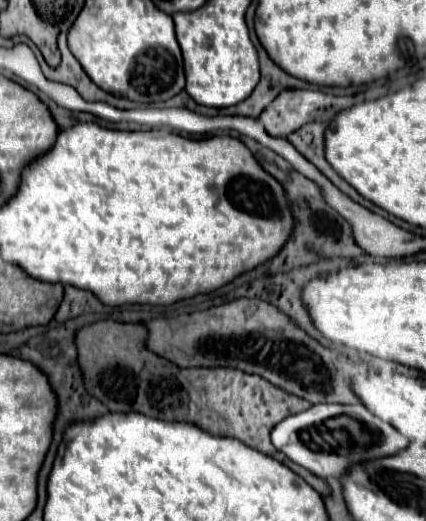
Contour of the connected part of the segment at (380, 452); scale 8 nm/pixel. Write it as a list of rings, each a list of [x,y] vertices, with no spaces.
[[[316,404],[310,410],[304,410],[300,414],[290,416],[290,418],[282,420],[280,424],[276,424],[272,430],[272,444],[280,452],[284,452],[292,462],[304,466],[312,474],[316,474],[320,478],[338,478],[338,474],[342,474],[342,470],[346,470],[346,466],[350,466],[350,462],[368,462],[370,458],[384,458],[388,454],[398,454],[400,450],[408,448],[410,442],[394,426],[390,426],[390,424],[378,420],[374,414],[370,414],[370,410],[366,410],[362,404],[354,404],[354,406]]]

